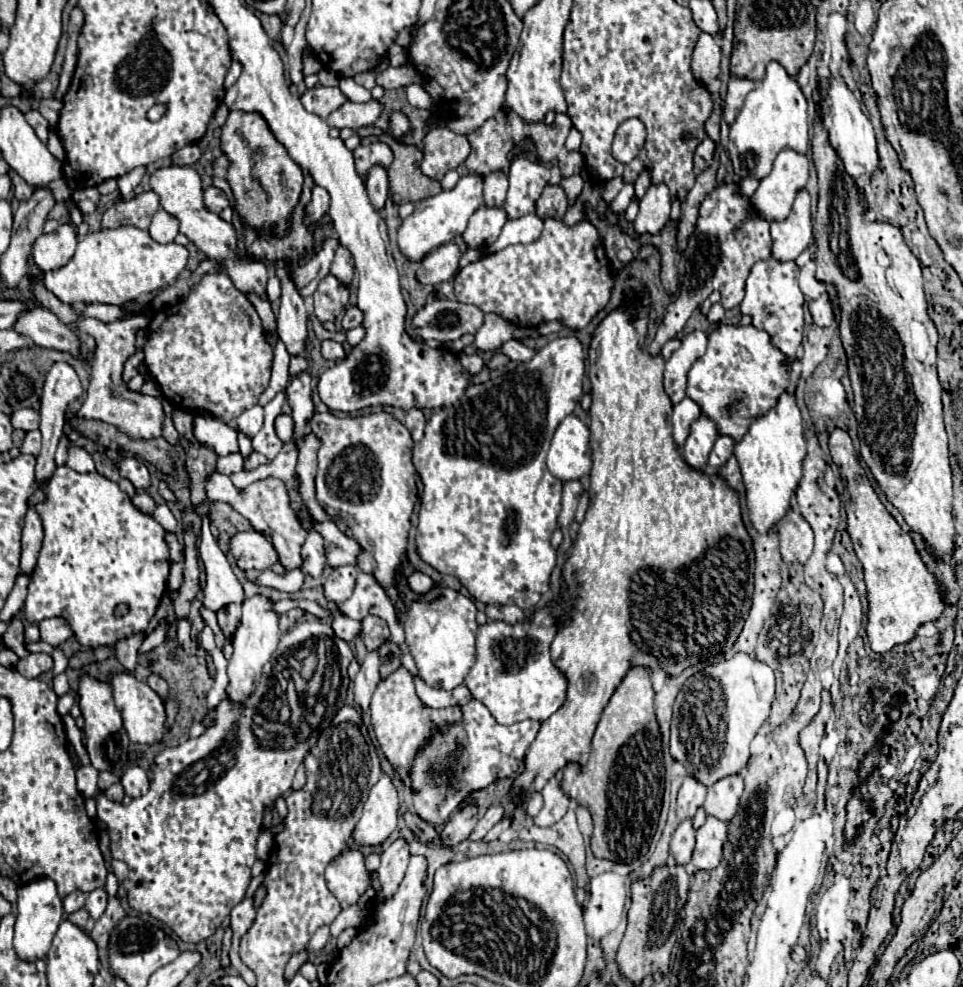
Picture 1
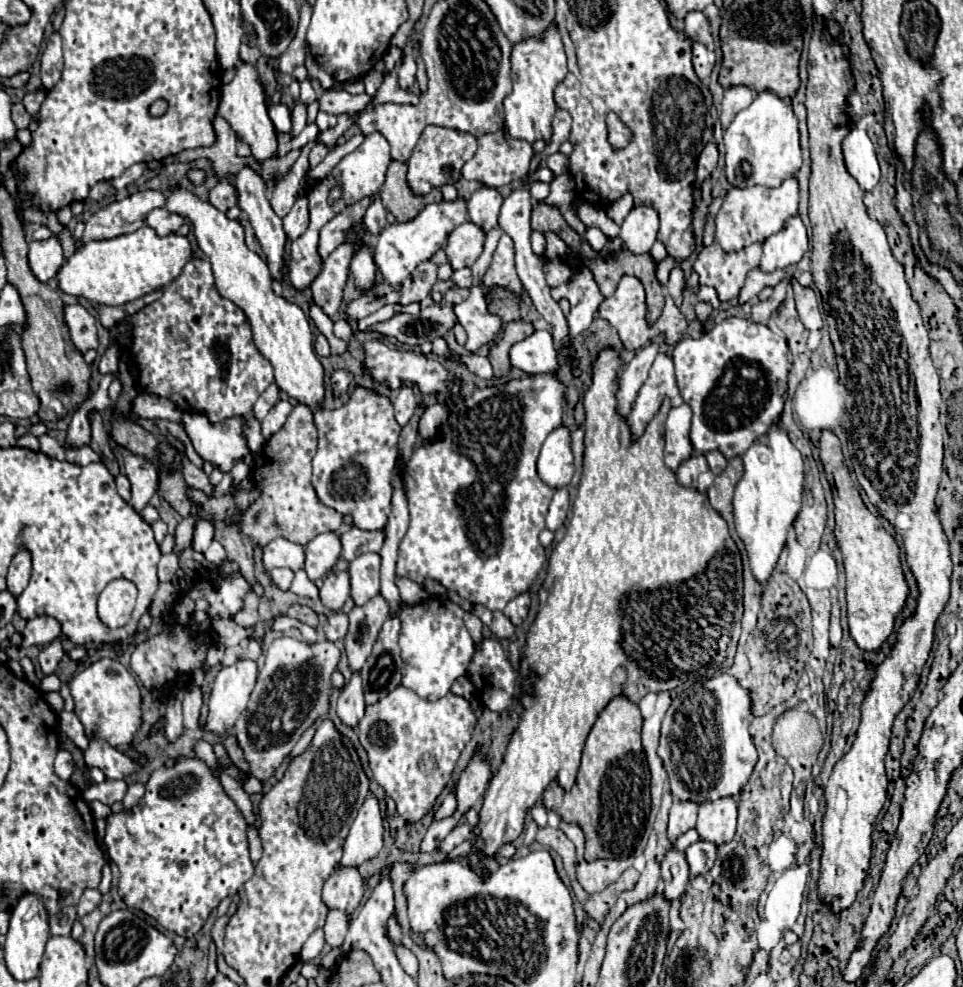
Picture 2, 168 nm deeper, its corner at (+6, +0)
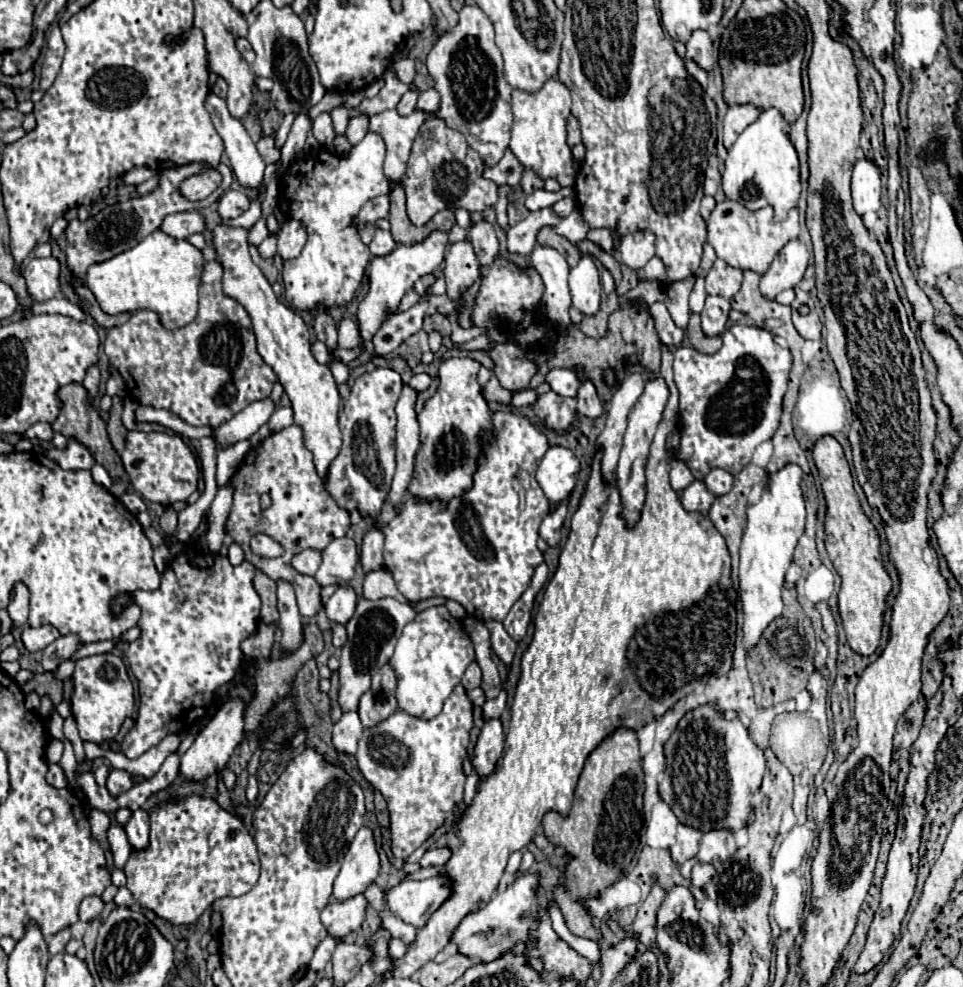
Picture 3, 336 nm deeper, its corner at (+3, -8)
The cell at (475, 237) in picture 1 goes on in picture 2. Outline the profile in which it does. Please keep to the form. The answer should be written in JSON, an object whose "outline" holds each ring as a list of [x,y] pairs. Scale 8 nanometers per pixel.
{"outline":[[[470,220],[460,224],[448,238],[448,246],[444,250],[452,268],[458,270],[464,266],[472,266],[476,258],[482,254],[484,240],[486,240],[486,232],[480,226],[476,226]]]}

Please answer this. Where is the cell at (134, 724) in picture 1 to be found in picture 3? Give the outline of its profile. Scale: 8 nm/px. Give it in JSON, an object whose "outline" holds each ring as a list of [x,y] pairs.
{"outline":[[[95,654],[75,662],[71,714],[77,722],[81,740],[89,740],[95,744],[101,744],[103,740],[111,740],[119,732],[123,720],[133,714],[133,710],[135,710],[133,684],[119,656]]]}

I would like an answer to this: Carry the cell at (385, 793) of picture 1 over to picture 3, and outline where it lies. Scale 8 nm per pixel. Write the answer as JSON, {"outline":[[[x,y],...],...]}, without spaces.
{"outline":[[[361,828],[345,854],[339,876],[333,882],[333,898],[345,902],[357,894],[363,894],[377,878],[379,854],[369,828]]]}

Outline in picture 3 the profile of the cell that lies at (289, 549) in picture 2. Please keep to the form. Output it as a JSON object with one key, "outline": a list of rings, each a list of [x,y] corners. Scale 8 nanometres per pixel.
{"outline":[[[303,550],[301,554],[295,556],[295,560],[291,564],[297,572],[313,576],[321,564],[321,552],[319,550]]]}

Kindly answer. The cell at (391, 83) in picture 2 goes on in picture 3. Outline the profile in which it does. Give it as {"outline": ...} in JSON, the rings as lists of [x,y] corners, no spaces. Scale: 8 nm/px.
{"outline":[[[429,88],[429,90],[425,90],[425,92],[419,94],[417,106],[421,110],[437,110],[439,104],[441,104],[441,96],[439,96],[439,92],[435,88]]]}

